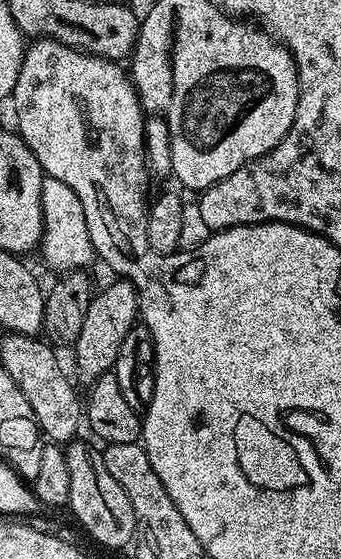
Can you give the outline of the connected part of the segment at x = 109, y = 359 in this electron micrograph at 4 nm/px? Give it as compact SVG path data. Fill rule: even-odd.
M113 280L110 286L98 289L89 299L87 316L83 320L83 329L79 331L76 342L71 347L71 353L77 357L76 377L82 378L85 384L92 384L99 376L110 373L117 363L119 347L127 332L138 325L139 307L137 304L137 290L127 280Z

